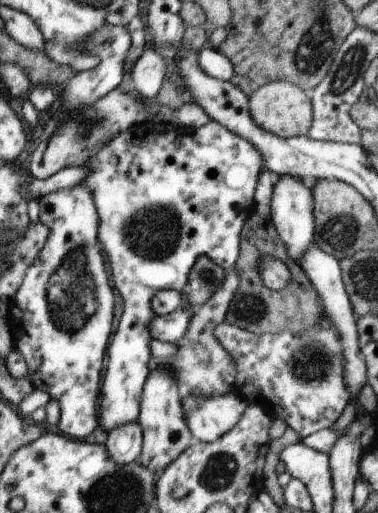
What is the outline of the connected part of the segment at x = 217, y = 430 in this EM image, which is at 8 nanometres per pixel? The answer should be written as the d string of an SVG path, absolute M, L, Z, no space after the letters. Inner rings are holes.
M233 391L215 398L193 396L186 392L183 392L183 395L183 406L187 414L187 422L198 442L211 442L224 435L238 423L242 412L248 407L248 403L240 399Z

